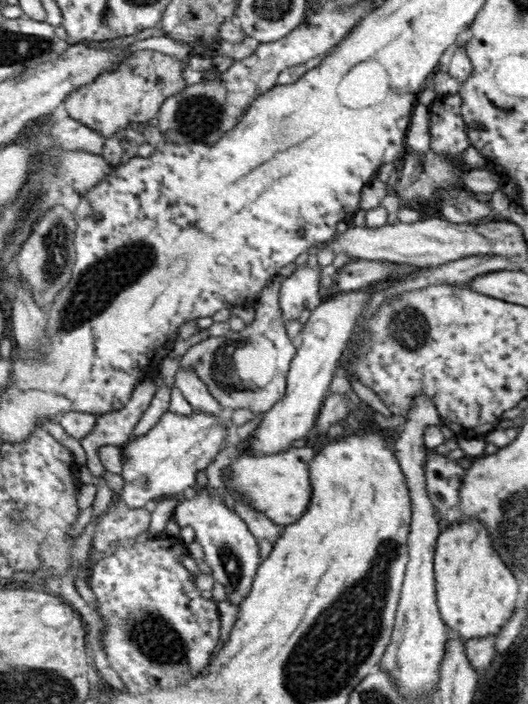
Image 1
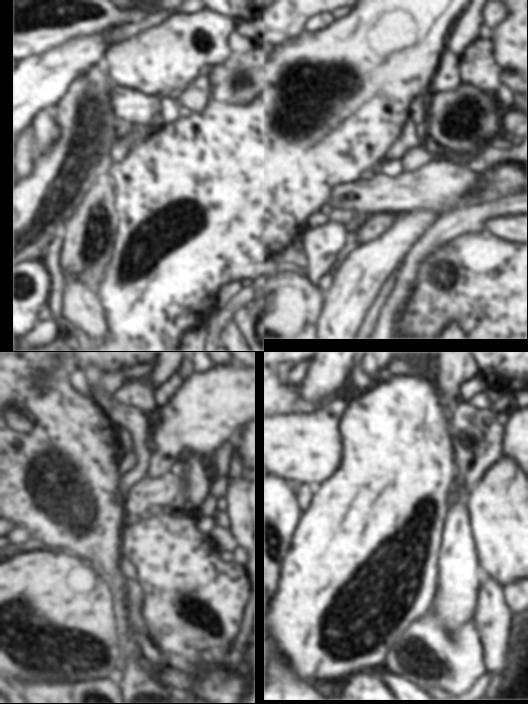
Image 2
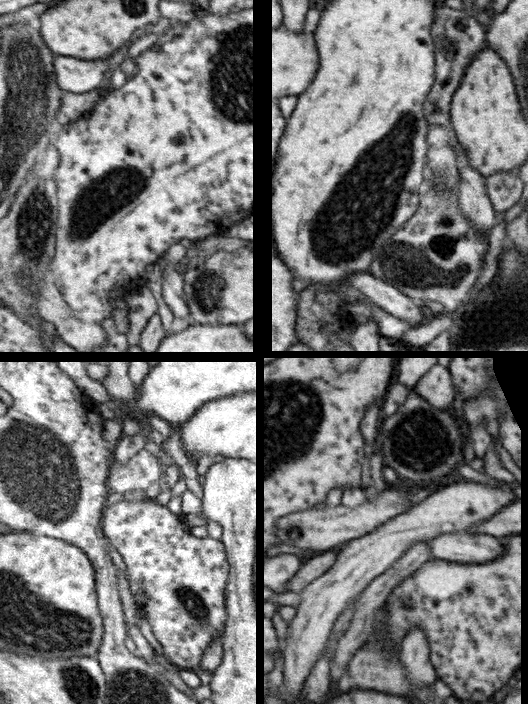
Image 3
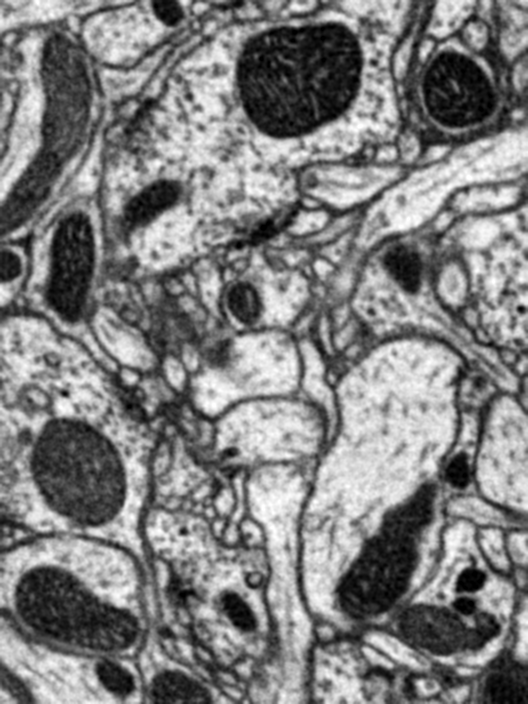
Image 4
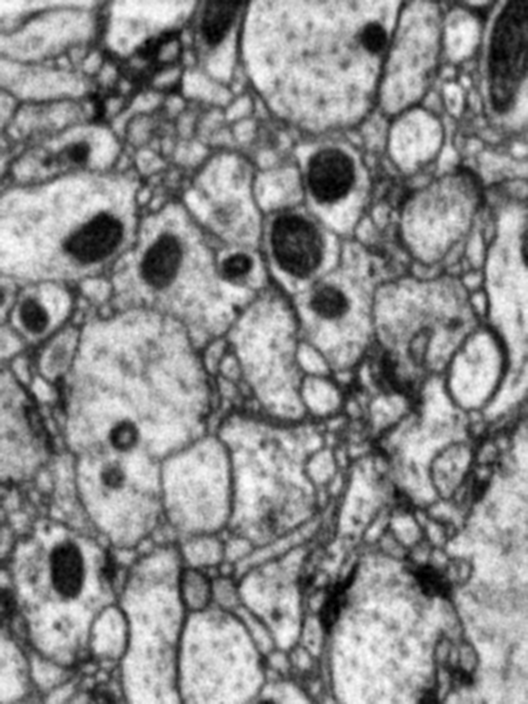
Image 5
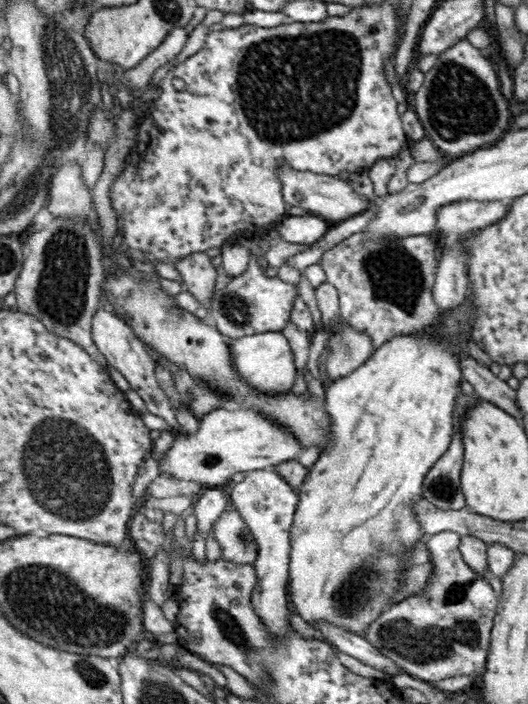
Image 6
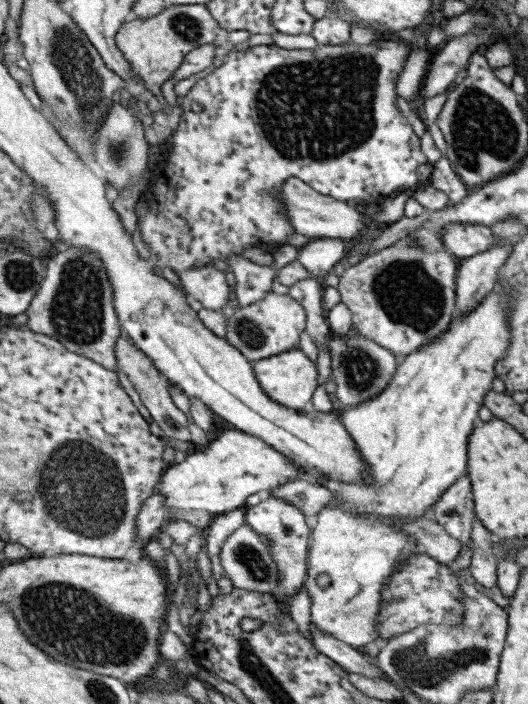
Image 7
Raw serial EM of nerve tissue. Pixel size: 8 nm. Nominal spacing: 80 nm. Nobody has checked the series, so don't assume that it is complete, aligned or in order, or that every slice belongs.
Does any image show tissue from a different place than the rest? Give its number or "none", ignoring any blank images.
5

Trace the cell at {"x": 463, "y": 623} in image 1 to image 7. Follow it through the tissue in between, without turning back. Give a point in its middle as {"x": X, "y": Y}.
{"x": 513, "y": 489}

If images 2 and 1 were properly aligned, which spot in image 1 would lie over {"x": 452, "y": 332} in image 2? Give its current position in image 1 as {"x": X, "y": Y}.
{"x": 421, "y": 386}

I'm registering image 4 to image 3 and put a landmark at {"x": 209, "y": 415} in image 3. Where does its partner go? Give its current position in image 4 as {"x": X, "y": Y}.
{"x": 246, "y": 416}

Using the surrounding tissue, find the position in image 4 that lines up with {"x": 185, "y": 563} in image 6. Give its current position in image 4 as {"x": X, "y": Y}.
{"x": 203, "y": 559}

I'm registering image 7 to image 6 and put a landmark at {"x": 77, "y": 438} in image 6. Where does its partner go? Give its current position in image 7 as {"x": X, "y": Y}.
{"x": 90, "y": 458}

